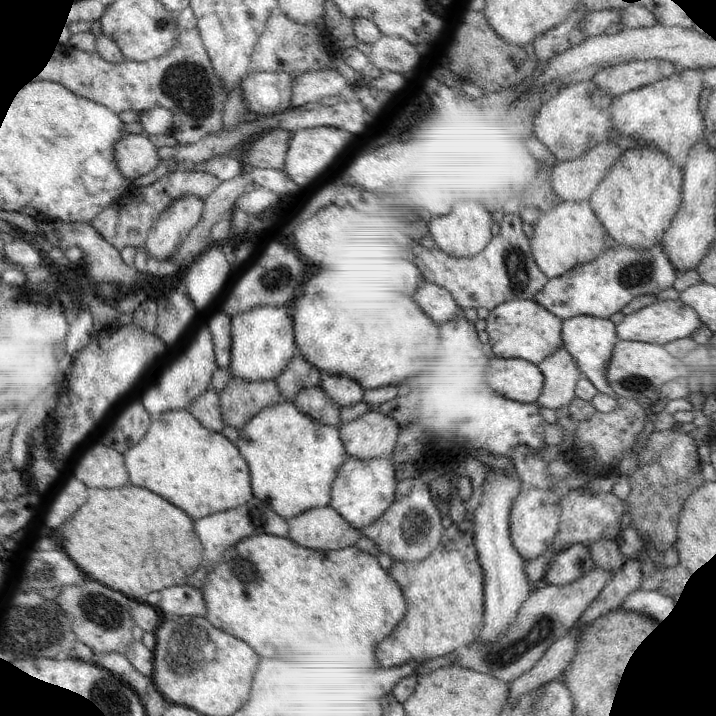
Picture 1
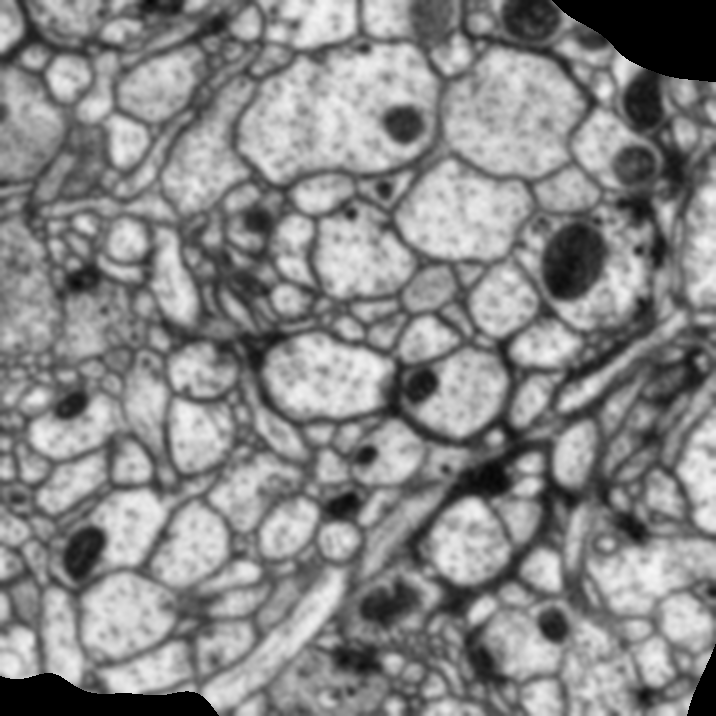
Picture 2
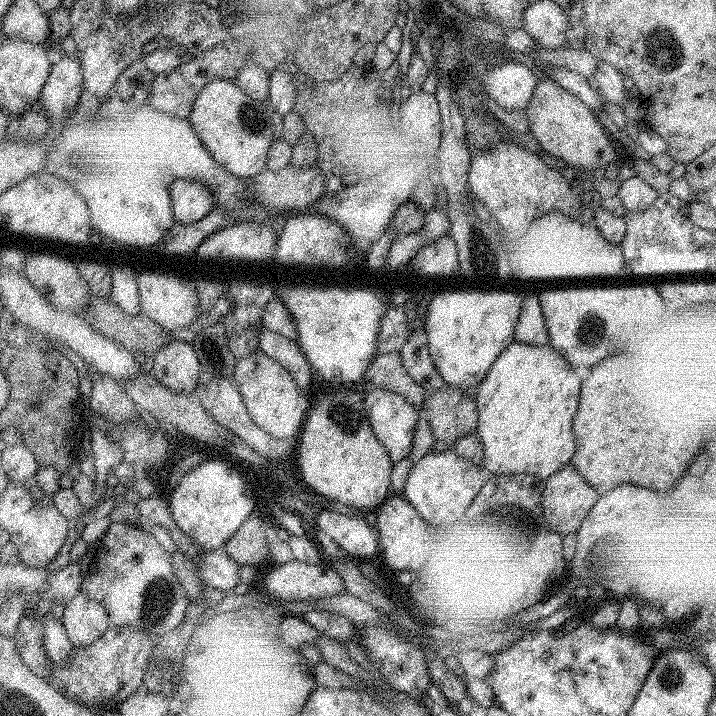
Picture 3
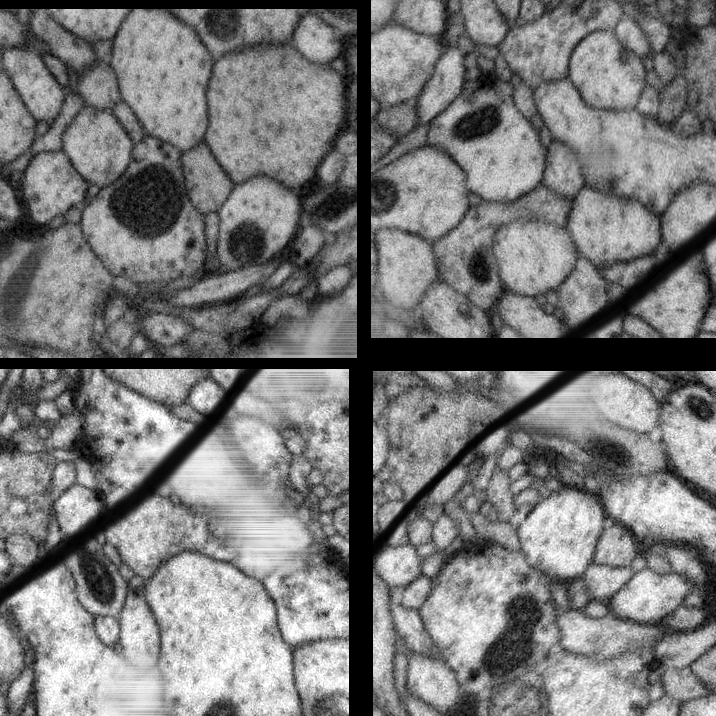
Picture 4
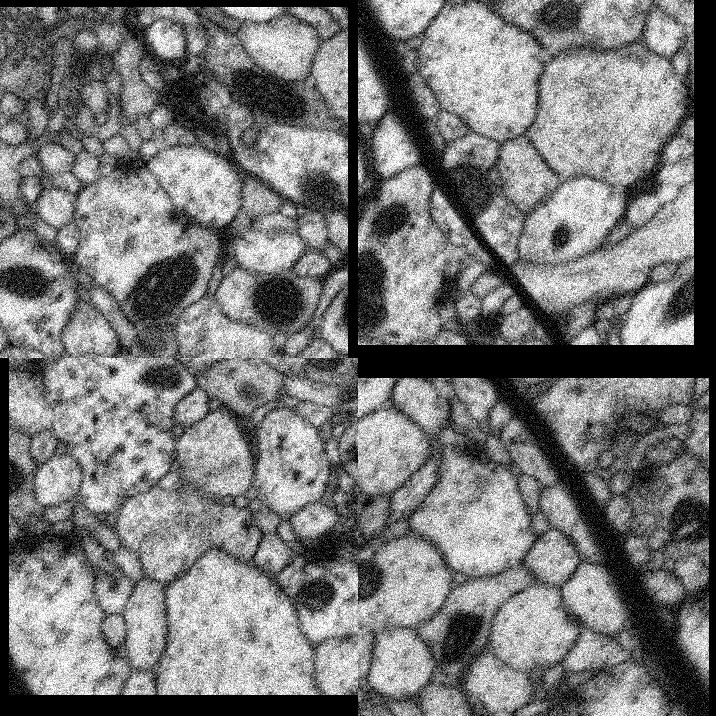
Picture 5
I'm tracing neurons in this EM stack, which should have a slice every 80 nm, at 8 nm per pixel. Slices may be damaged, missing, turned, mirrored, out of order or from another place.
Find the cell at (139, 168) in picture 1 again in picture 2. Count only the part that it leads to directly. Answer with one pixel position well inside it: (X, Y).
(662, 495)

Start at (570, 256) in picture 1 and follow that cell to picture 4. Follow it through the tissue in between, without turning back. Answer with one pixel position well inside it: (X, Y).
(527, 258)

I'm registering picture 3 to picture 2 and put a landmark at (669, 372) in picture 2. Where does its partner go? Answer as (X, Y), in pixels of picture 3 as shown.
(412, 661)

